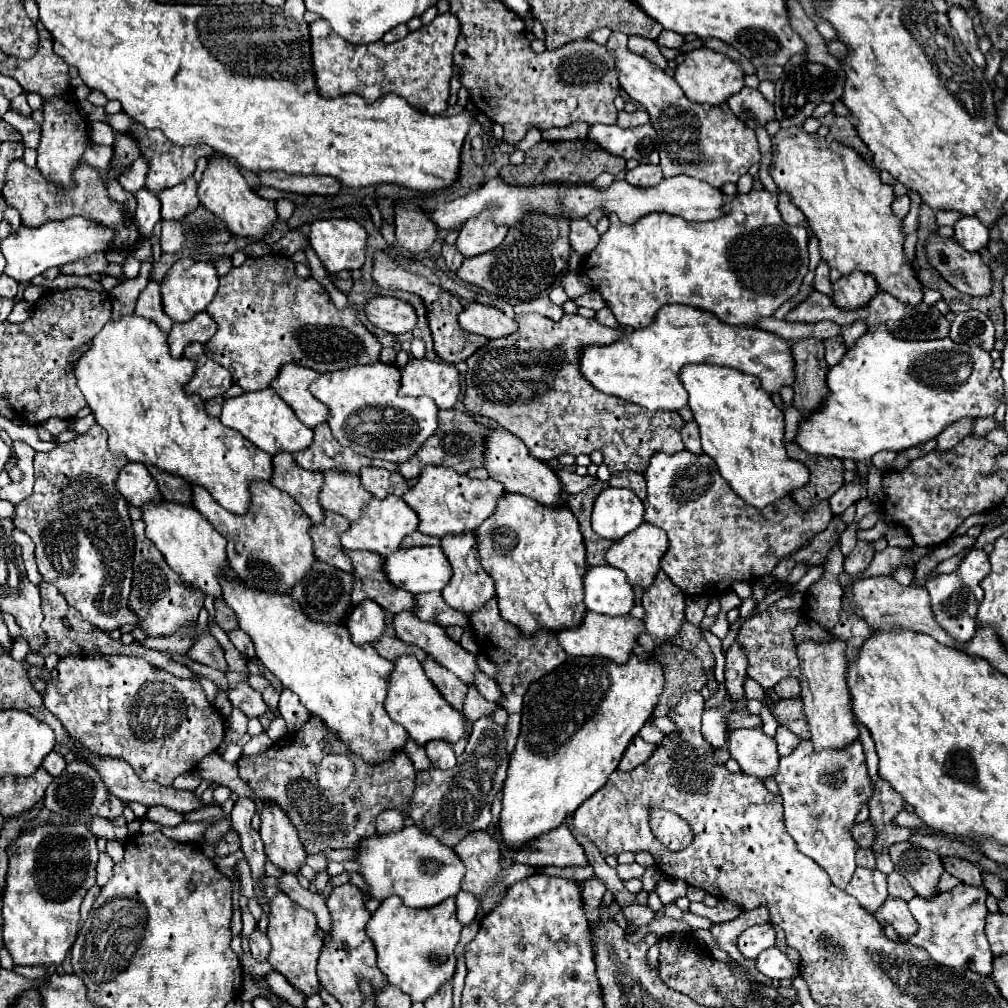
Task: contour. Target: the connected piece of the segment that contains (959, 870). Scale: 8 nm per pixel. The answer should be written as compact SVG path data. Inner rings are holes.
M942 857L942 863L944 863L944 867L946 867L948 873L956 875L964 883L978 885L978 887L982 887L988 893L988 889L982 883L982 875L980 875L980 871L978 871L978 867L974 863L966 861L966 859L960 859L960 857Z

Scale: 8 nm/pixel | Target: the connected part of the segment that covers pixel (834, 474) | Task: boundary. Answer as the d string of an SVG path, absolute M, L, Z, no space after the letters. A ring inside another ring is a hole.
M796 441L786 443L786 451L792 459L802 461L810 469L810 483L802 489L796 491L794 499L798 503L816 503L818 497L826 499L832 493L836 493L842 487L842 473L844 473L844 463L836 457L824 457L824 455L812 455ZM804 493L808 499L804 499Z

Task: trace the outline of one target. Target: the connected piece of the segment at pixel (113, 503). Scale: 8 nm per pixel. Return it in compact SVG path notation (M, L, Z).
M100 425L68 443L58 443L50 453L34 455L36 485L28 499L16 505L14 525L30 535L36 545L38 571L46 583L56 585L68 605L78 609L82 617L100 631L110 633L122 625L136 625L138 617L128 609L134 559L134 531L128 515L128 501L116 491L116 477L128 463L124 455L112 455L106 445L106 433Z

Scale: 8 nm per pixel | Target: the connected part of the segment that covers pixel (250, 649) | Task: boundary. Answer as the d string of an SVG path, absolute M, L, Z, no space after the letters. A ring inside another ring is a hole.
M242 629L230 631L228 637L230 637L230 641L234 643L234 647L236 647L244 657L256 659L256 649L254 649L254 645L252 645L252 639L250 639Z

